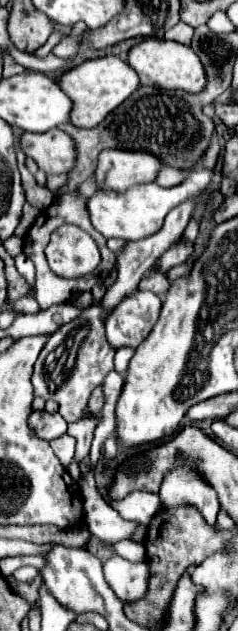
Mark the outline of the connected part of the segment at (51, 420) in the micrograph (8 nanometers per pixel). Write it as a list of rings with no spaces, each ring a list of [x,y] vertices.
[[[34,411],[28,417],[30,429],[34,429],[36,437],[42,437],[44,441],[52,441],[58,435],[66,433],[66,421],[62,421],[60,413],[46,413],[46,411]]]

